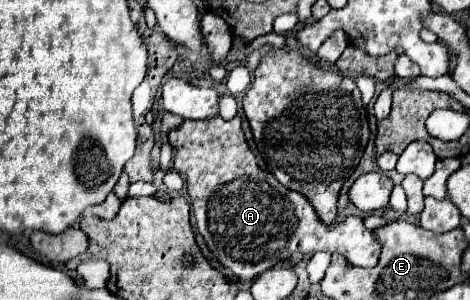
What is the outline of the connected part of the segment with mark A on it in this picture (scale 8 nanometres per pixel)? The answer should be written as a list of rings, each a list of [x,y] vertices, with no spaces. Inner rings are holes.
[[[217,115],[183,123],[169,133],[169,143],[175,147],[173,167],[185,177],[195,219],[199,219],[199,233],[223,267],[237,275],[241,283],[251,283],[257,275],[285,261],[285,257],[291,259],[295,253],[341,253],[353,265],[377,265],[381,243],[375,231],[363,225],[361,217],[347,217],[341,225],[327,227],[319,221],[311,203],[301,193],[277,181],[265,181],[267,173],[255,163],[239,115],[231,121]],[[225,183],[231,183],[231,189],[219,189]]]

